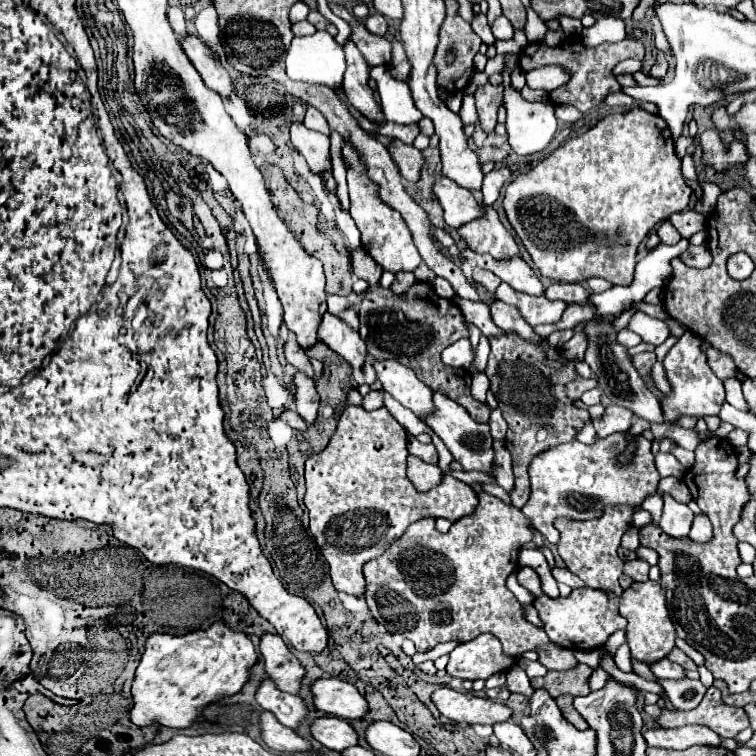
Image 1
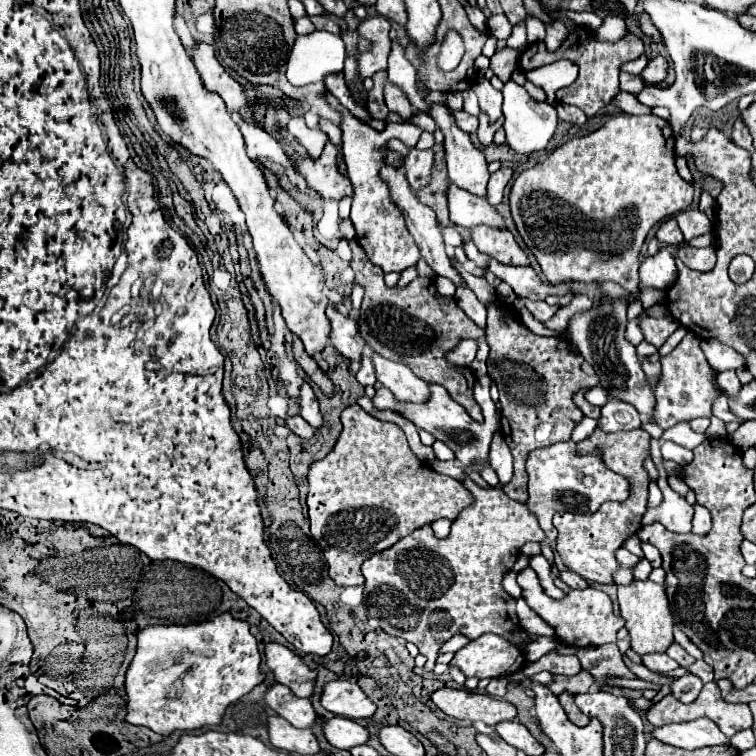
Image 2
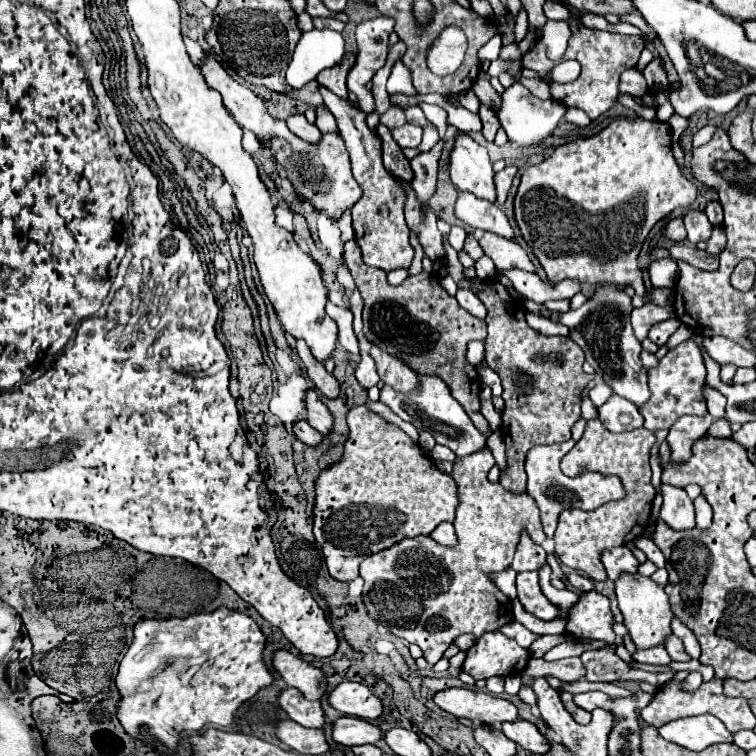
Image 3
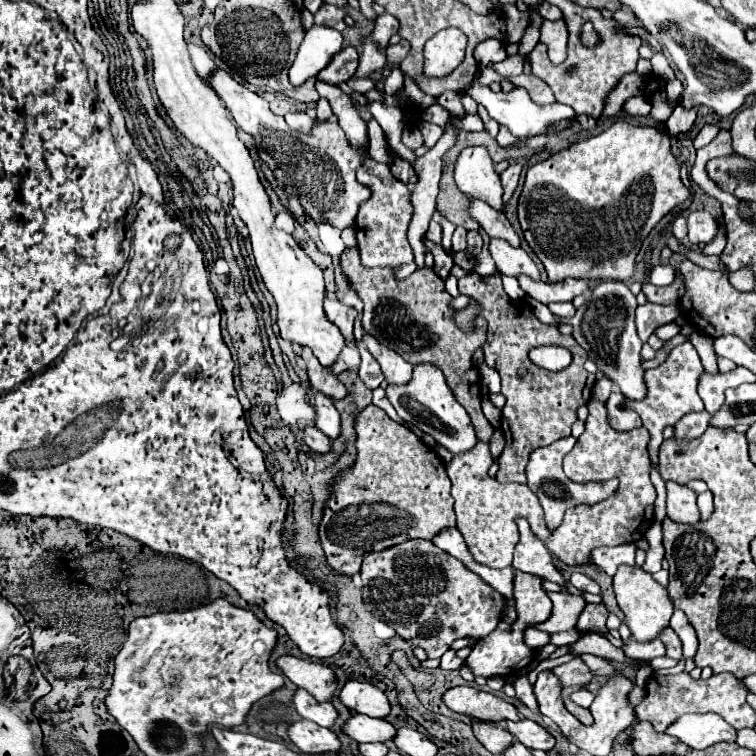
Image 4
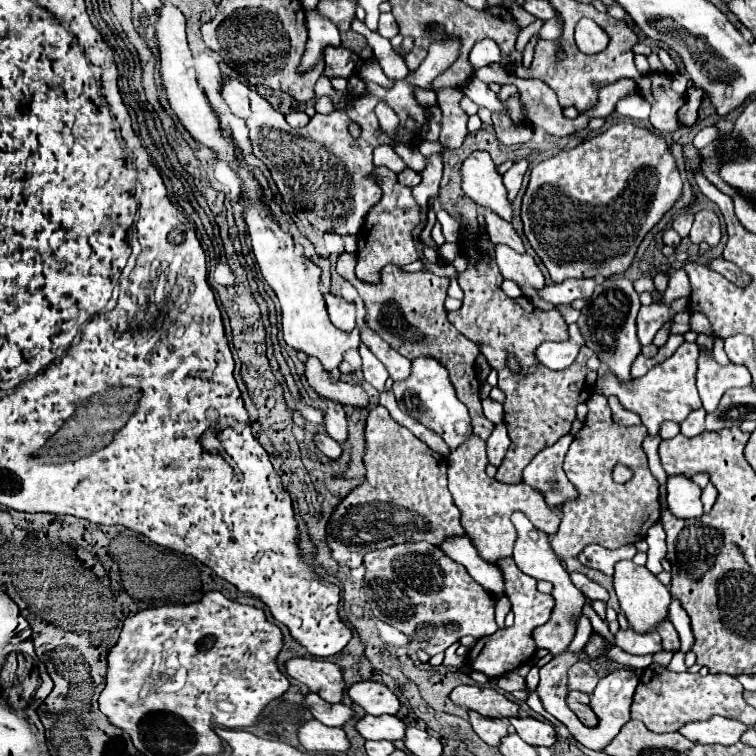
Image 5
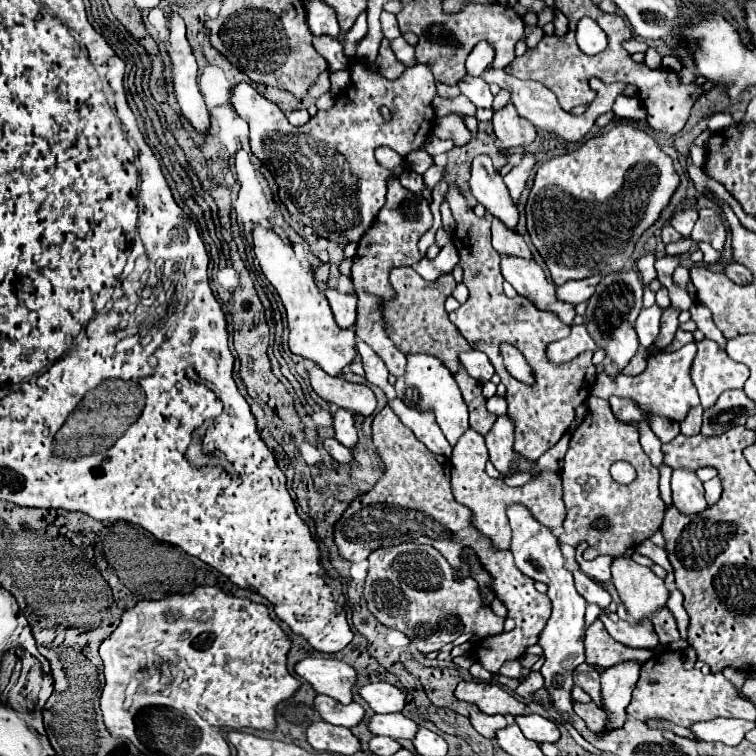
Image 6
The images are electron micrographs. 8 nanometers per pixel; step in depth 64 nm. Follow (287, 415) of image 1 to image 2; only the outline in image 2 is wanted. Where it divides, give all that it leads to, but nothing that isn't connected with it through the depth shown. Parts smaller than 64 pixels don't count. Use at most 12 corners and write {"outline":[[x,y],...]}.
{"outline":[[290,416],[288,428],[304,440],[314,428],[302,416]]}

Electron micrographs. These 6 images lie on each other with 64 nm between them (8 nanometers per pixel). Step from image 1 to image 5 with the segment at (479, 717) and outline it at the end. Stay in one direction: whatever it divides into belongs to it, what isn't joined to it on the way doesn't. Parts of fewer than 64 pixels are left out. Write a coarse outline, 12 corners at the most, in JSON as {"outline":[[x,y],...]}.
{"outline":[[456,686],[452,702],[486,718],[518,716],[520,706],[492,686]]}

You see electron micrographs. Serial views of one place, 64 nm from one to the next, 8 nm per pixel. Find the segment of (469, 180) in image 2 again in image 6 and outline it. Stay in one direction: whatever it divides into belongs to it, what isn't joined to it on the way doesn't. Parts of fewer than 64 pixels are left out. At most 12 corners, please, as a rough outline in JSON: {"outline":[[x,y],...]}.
{"outline":[[488,156],[472,162],[476,200],[510,230],[520,212]]}

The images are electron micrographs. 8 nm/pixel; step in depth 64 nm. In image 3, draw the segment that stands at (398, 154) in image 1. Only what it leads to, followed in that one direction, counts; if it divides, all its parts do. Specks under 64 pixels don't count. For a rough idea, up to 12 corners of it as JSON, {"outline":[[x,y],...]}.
{"outline":[[446,140],[410,160],[416,198],[426,206],[436,192]]}

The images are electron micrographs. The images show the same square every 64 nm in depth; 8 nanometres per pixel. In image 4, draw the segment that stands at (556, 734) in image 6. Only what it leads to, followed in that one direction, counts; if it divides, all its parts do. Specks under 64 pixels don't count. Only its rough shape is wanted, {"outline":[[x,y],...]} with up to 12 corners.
{"outline":[[534,720],[506,722],[524,746],[552,750],[554,736]]}

